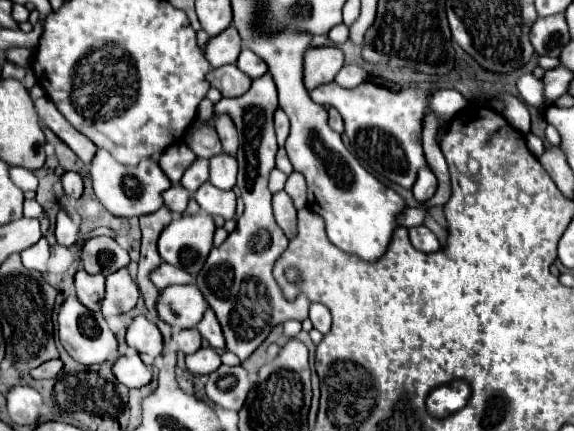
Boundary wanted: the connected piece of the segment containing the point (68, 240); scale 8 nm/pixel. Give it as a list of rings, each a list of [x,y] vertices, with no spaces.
[[[63,209],[57,215],[57,225],[55,225],[55,237],[57,243],[63,247],[71,247],[77,241],[77,231],[79,231],[79,219],[71,217]]]

